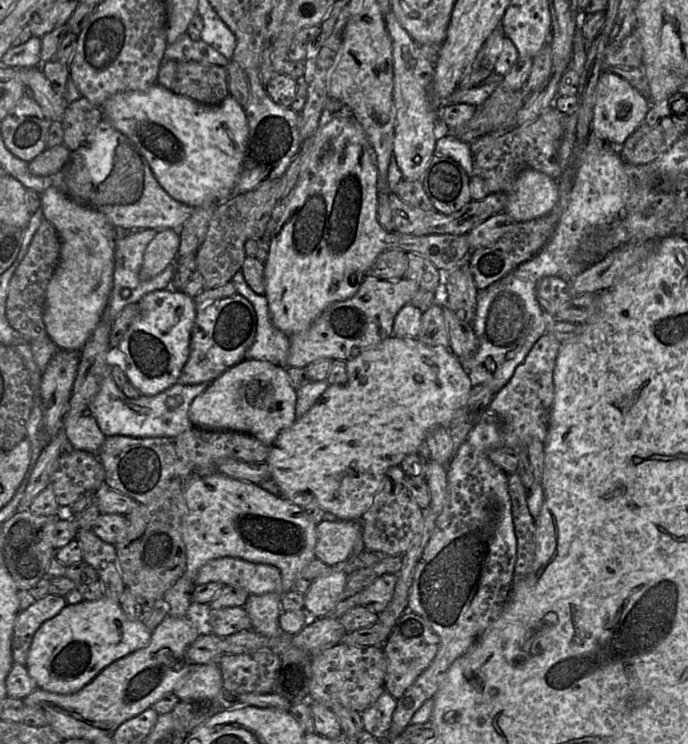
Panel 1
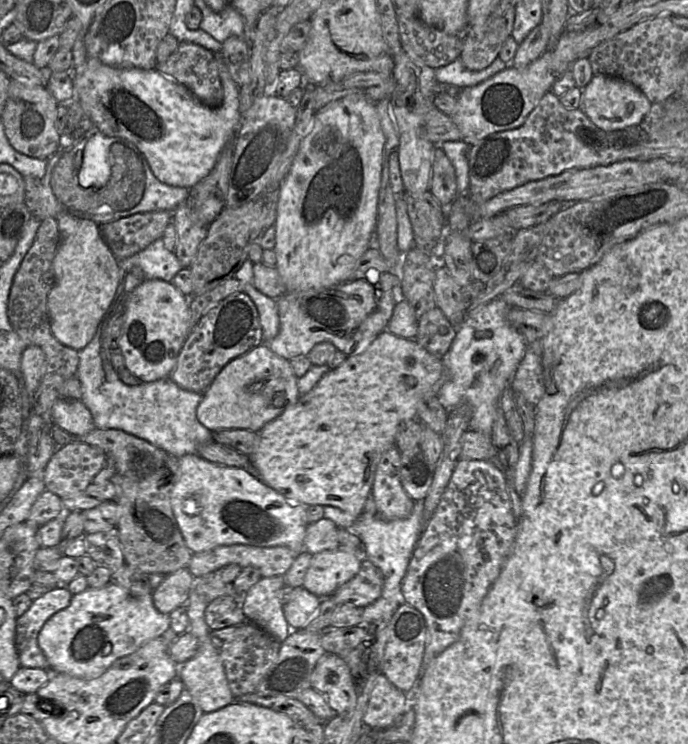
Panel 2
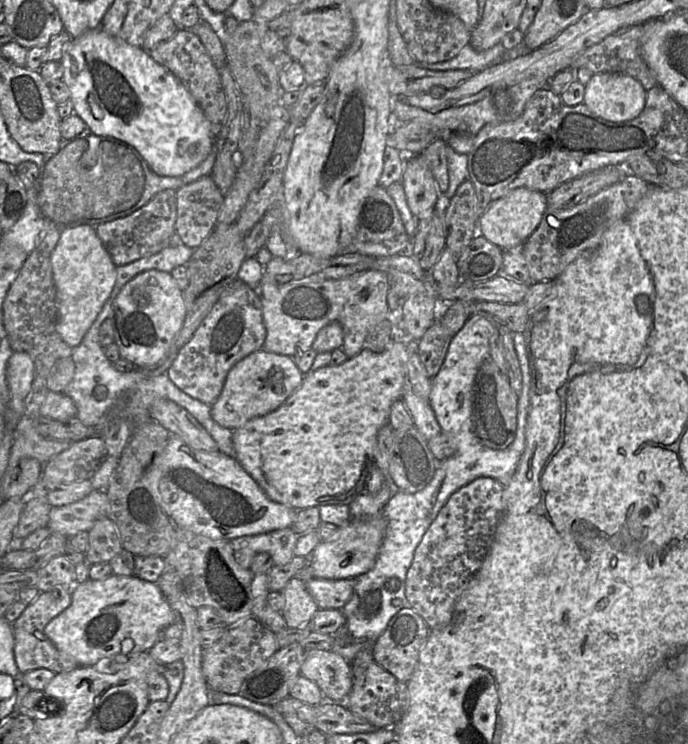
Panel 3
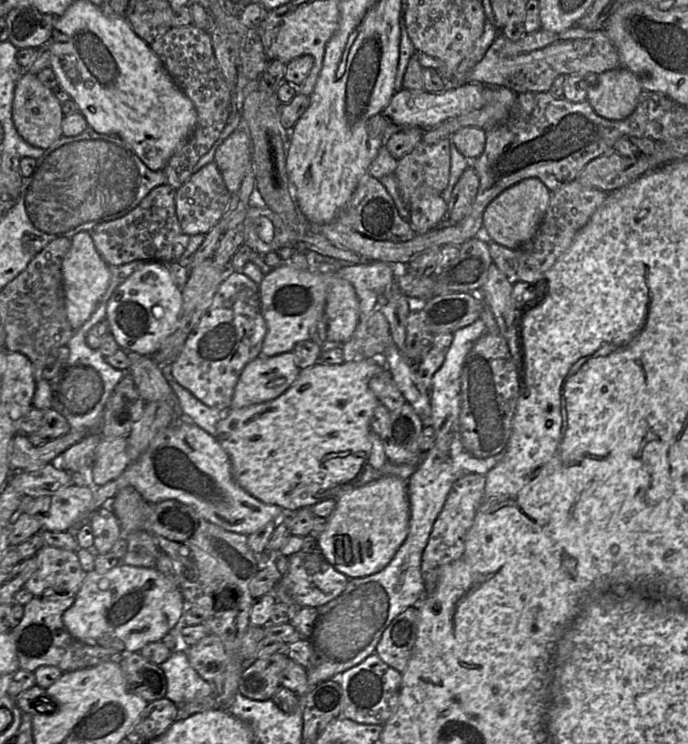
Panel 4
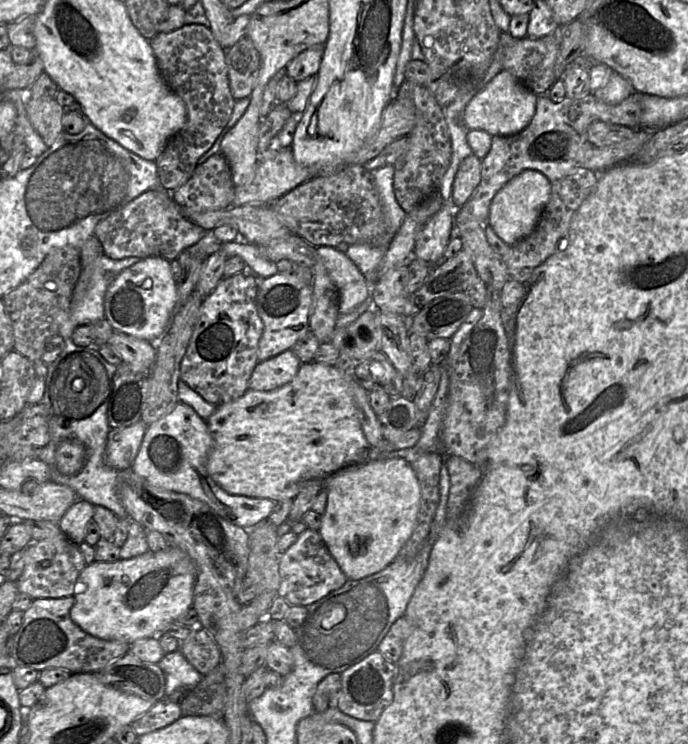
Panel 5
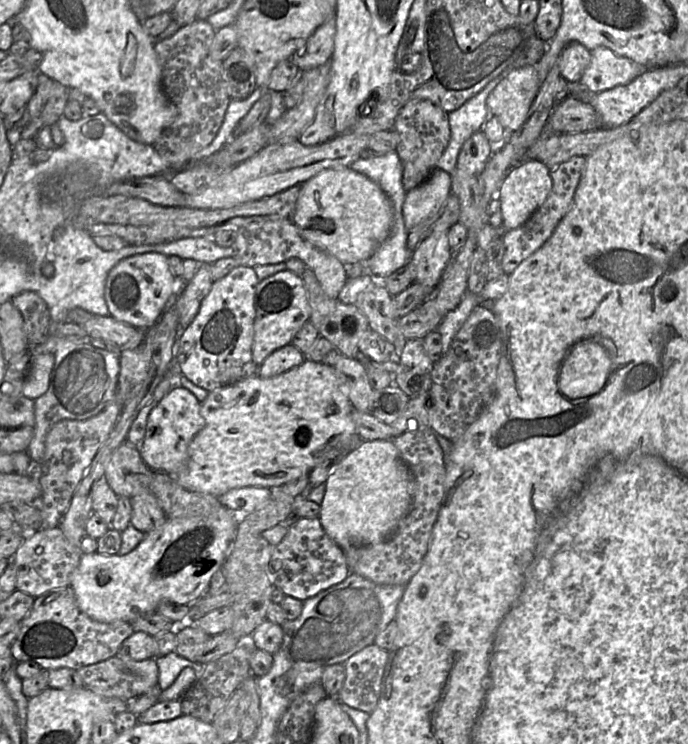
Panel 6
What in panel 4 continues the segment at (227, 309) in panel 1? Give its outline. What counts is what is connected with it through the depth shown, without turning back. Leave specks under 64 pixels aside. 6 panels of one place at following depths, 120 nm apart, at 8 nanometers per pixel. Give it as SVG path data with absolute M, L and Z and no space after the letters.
M230 270L210 306L186 339L180 354L169 366L169 373L202 403L225 412L230 409L244 367L261 355L267 330L260 304L259 285L242 271Z

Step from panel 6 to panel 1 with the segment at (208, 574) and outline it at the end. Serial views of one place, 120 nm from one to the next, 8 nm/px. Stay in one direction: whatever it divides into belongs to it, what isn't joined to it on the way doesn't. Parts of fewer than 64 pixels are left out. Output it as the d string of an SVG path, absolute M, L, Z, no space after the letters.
M106 596L94 601L82 600L77 604L67 604L56 616L38 628L33 636L25 666L29 675L36 681L37 688L58 694L72 694L92 681L112 662L145 647L151 635L152 632L143 622L127 618L119 601Z

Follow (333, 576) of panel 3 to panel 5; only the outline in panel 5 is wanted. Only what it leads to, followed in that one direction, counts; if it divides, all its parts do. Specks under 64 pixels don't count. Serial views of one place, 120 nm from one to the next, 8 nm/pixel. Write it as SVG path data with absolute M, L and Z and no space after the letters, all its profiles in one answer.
M400 457L368 459L333 476L319 533L351 580L384 570L411 537L420 509L420 485L412 465Z

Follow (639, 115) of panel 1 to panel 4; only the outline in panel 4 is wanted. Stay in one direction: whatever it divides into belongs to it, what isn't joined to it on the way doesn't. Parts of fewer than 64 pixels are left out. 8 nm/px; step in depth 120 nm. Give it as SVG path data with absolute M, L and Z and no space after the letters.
M618 67L598 74L597 82L588 87L586 100L599 116L621 120L635 110L642 91L639 77Z

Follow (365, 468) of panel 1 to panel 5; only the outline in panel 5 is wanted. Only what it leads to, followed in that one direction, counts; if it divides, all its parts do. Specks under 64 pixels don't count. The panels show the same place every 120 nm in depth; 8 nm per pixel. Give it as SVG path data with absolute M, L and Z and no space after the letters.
M317 362L302 364L296 376L287 384L272 391L255 391L247 389L244 395L235 401L219 406L206 421L213 439L213 447L207 459L207 472L212 480L223 490L233 495L243 495L254 498L269 498L274 502L293 500L302 491L320 492L327 489L330 480L338 472L356 467L369 459L370 445L367 442L359 419L359 414L352 395L351 372L343 372L335 366Z

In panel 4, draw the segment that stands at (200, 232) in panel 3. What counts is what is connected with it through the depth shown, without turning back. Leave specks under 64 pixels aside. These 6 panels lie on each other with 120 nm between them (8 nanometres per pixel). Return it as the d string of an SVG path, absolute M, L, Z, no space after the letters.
M215 161L205 165L176 191L176 213L185 235L206 235L222 218L231 200L222 174Z

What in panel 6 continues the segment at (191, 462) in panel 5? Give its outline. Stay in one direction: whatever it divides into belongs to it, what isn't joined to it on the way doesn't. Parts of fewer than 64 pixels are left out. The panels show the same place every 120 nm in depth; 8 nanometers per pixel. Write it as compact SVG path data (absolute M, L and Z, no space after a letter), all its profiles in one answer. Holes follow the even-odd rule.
M179 386L171 389L151 410L145 437L139 445L140 456L148 468L171 477L177 476L186 468L189 444L204 427L200 405L190 390ZM254 486L232 489L221 495L219 497L219 501L228 511L230 511L235 516L235 519L239 524L246 516L261 507L271 498L271 491L272 488Z

